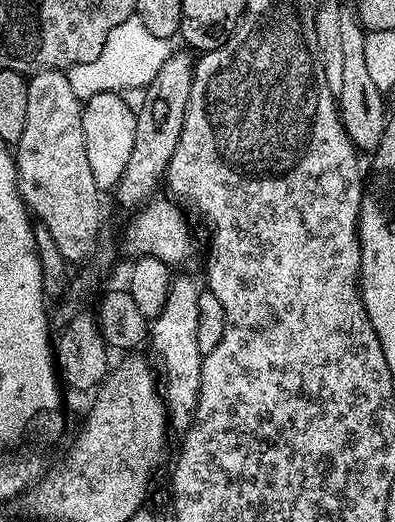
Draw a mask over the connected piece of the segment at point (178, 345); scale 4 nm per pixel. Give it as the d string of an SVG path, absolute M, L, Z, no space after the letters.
M173 275L170 294L162 314L158 314L150 324L150 345L156 355L158 376L162 381L162 395L168 410L171 427L177 433L187 432L192 425L192 415L196 412L196 403L202 382L202 362L204 353L198 350L198 298L201 289L188 276Z

